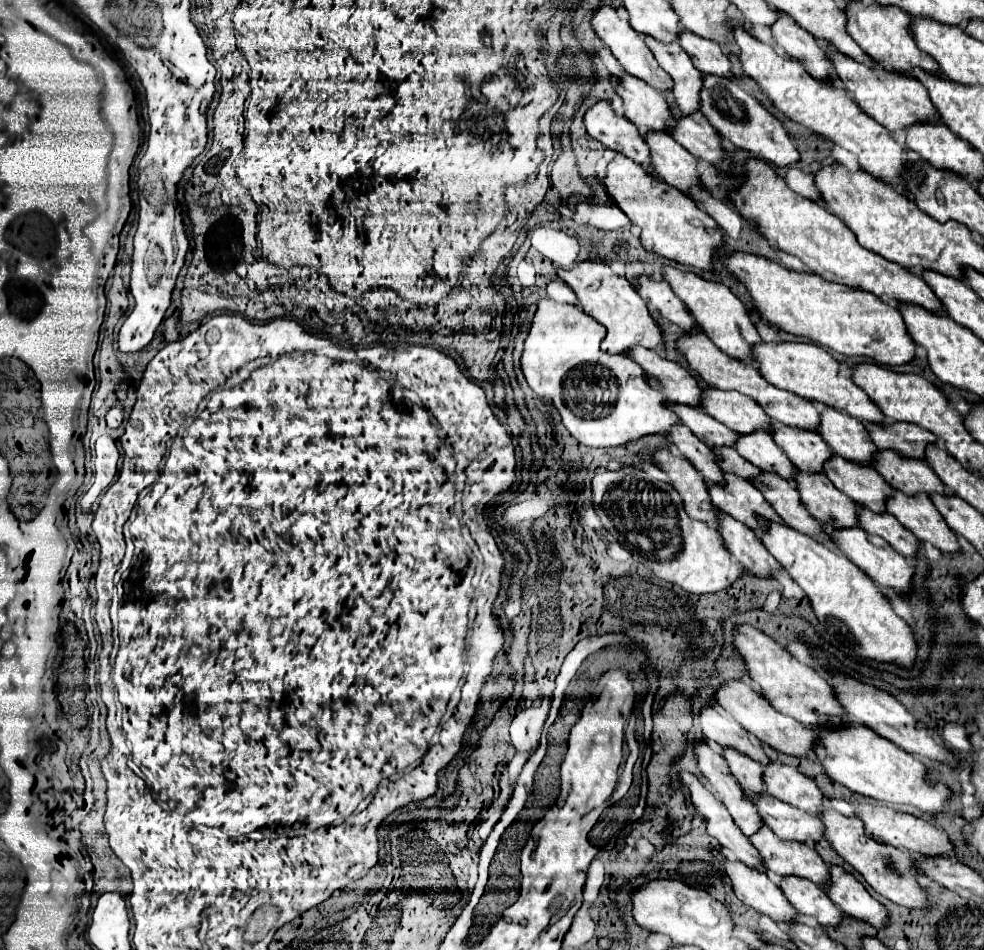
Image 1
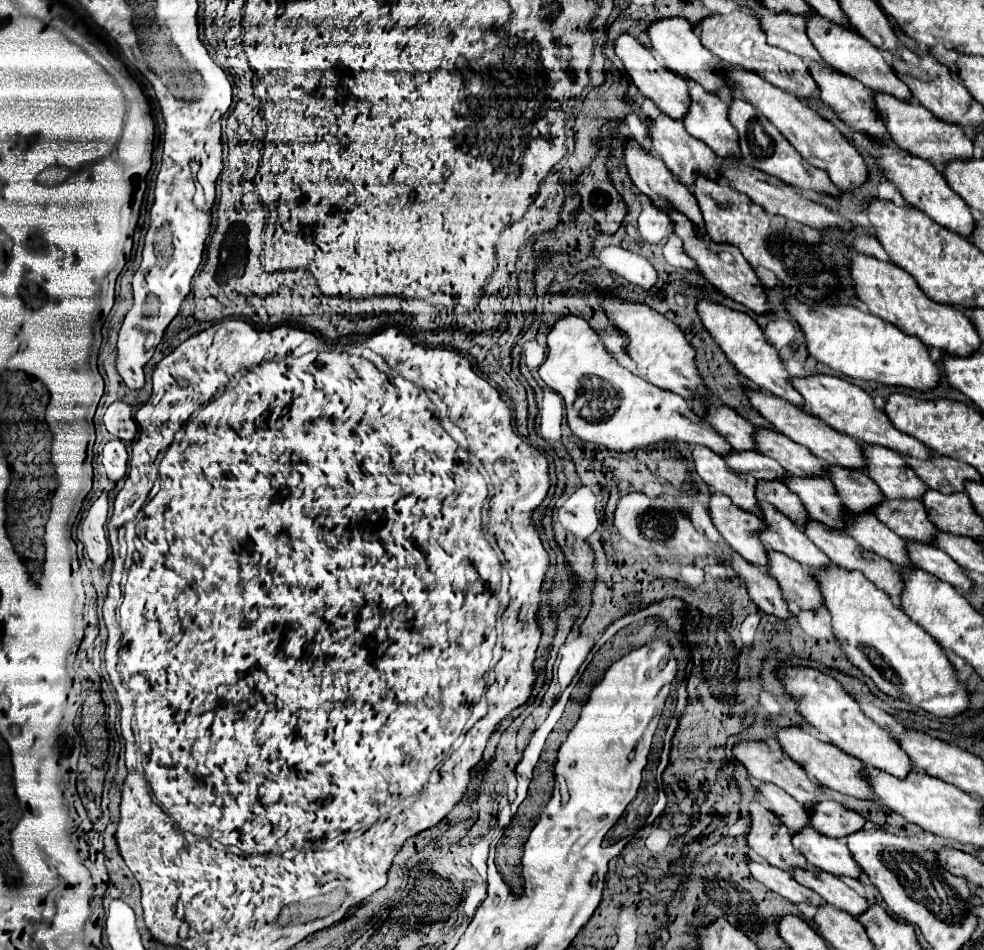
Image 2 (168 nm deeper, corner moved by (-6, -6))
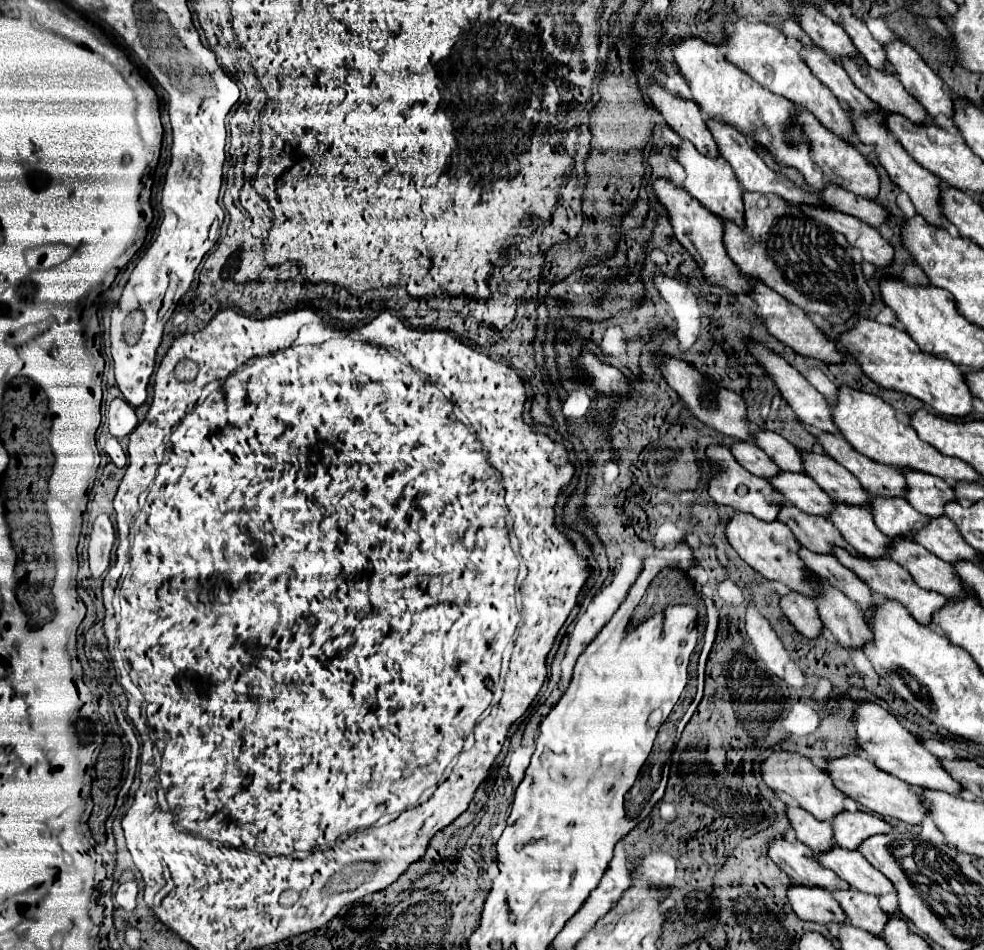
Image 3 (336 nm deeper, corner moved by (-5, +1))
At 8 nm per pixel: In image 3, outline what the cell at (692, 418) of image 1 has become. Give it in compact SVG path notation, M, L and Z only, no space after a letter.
M781 472L779 476L769 480L775 490L779 490L791 504L795 504L799 510L813 514L813 516L825 516L829 518L829 510L835 506L833 498L827 496L821 486L811 480L807 474L793 474L793 472Z

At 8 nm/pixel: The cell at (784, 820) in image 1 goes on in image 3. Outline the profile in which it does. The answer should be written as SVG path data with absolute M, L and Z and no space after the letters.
M835 848L827 854L817 854L817 860L823 866L829 866L841 880L859 892L873 896L895 894L893 884L877 868L873 868L859 850Z

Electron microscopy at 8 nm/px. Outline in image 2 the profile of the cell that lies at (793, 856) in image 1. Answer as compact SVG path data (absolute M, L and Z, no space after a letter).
M808 867L808 869L792 869L792 877L798 883L812 889L814 893L818 893L826 903L850 913L852 917L858 917L868 907L868 901L864 897L860 897L856 891L844 885L838 877L832 877L832 873Z

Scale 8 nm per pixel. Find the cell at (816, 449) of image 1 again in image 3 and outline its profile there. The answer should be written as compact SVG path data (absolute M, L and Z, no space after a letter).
M875 498L869 506L875 524L883 534L889 538L913 538L913 530L921 530L927 526L927 516L919 514L915 508L909 506L905 498Z

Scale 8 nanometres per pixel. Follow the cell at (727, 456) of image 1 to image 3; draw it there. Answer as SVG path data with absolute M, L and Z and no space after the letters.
M787 504L779 512L779 520L787 524L799 540L799 544L809 548L811 552L833 554L833 548L841 546L851 556L859 556L859 552L855 552L855 548L851 548L851 544L845 542L845 538L839 534L833 522L829 522L827 518L815 518L811 514L797 510L793 504Z

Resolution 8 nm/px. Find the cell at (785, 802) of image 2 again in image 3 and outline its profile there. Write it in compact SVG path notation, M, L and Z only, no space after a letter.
M789 806L787 816L791 820L791 826L797 834L797 840L809 846L815 852L827 852L837 848L837 842L833 838L833 826L831 822L817 822L807 810Z

